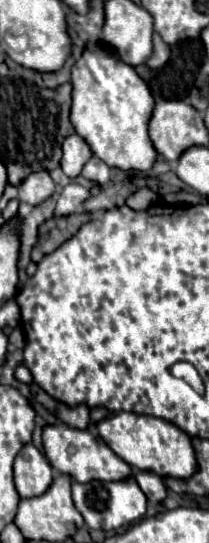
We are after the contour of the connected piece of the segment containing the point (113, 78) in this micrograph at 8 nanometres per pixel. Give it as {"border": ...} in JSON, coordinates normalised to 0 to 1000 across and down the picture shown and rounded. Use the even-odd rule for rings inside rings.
{"border":[[[411,79],[383,109],[335,131],[335,142],[335,219],[364,245],[421,260],[440,282],[459,285],[392,308],[392,326],[469,341],[507,341],[526,333],[526,308],[593,315],[718,311],[746,293],[746,278],[727,274],[727,260],[708,252],[708,215],[727,212],[737,179],[641,123],[593,116],[565,101],[536,101],[498,79]]]}

